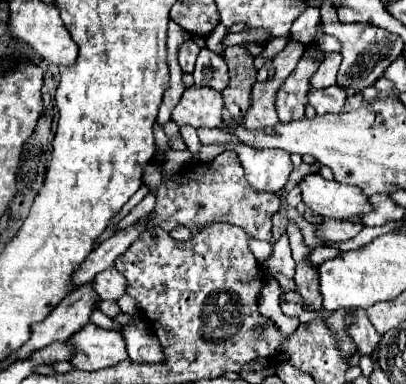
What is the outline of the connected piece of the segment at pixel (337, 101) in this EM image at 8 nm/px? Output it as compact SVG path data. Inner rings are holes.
M334 84L324 90L310 90L308 100L314 106L318 116L330 114L330 112L336 114L336 112L342 112L342 106L346 102L346 92L344 88L338 88L338 84Z

